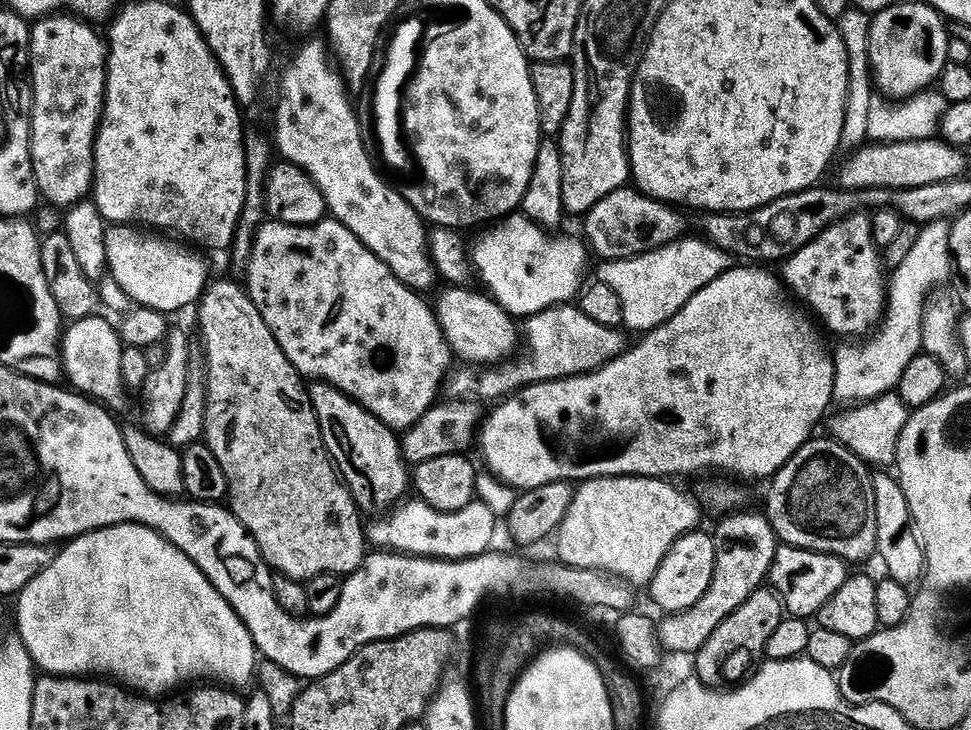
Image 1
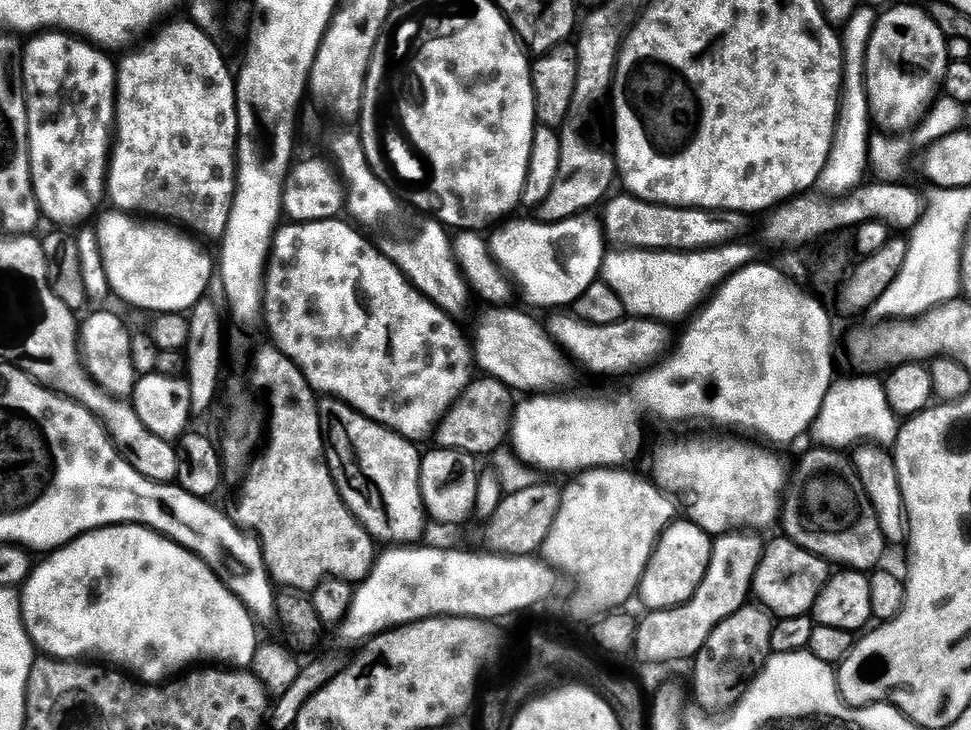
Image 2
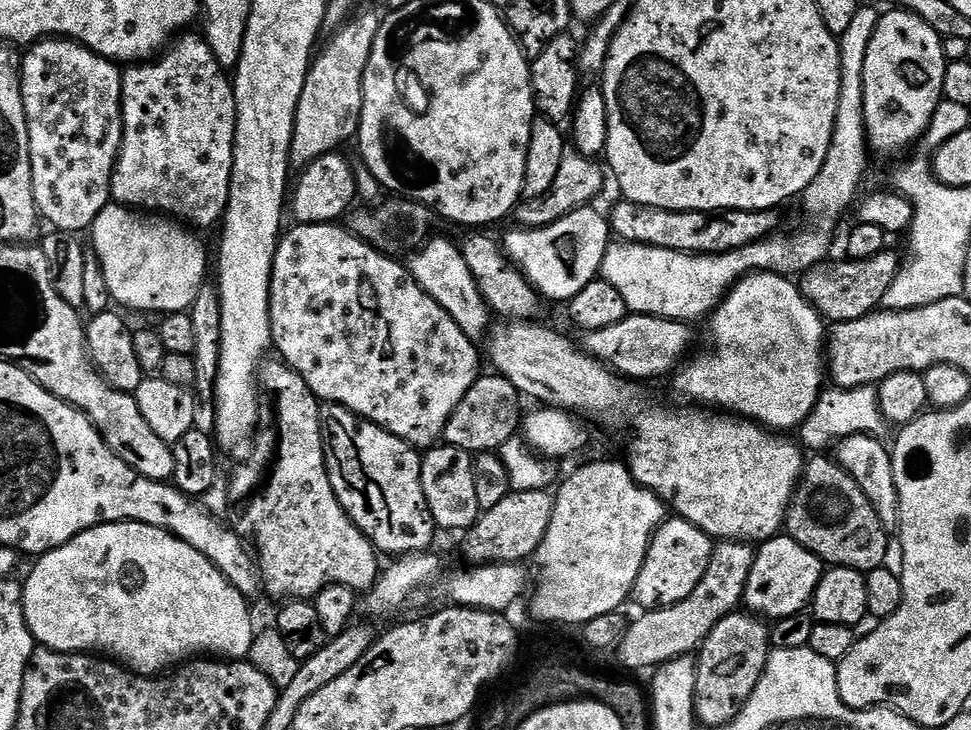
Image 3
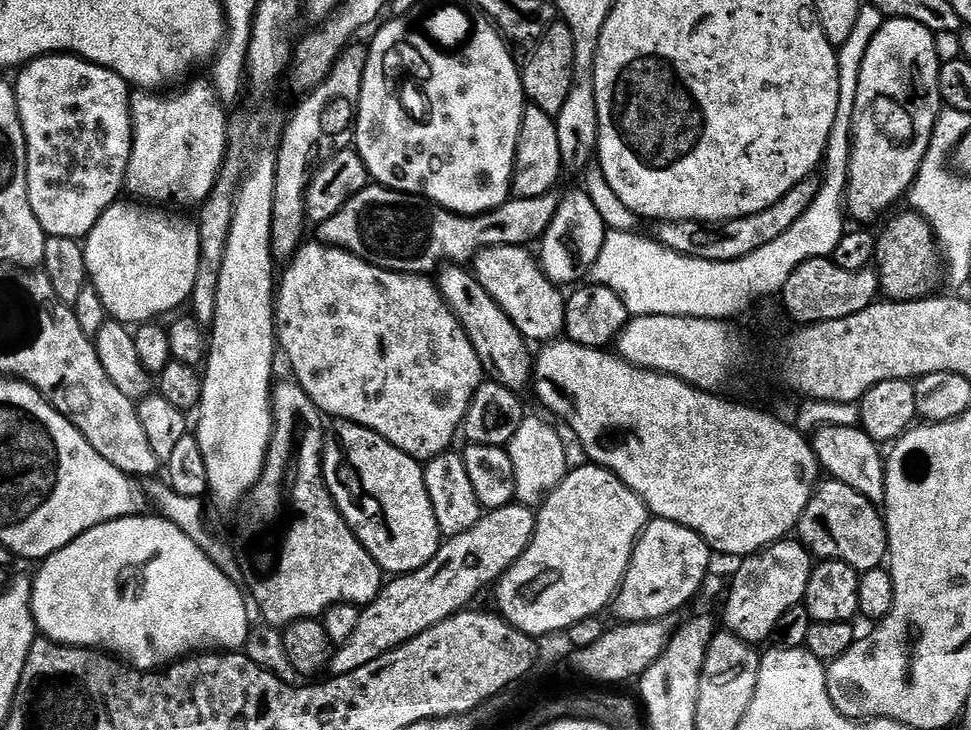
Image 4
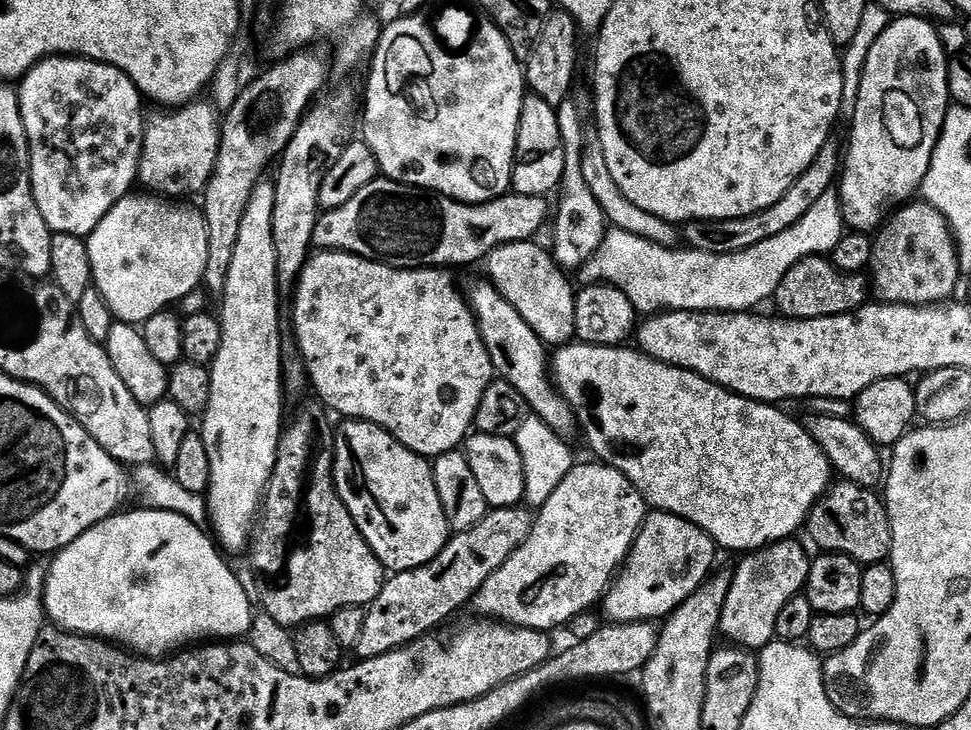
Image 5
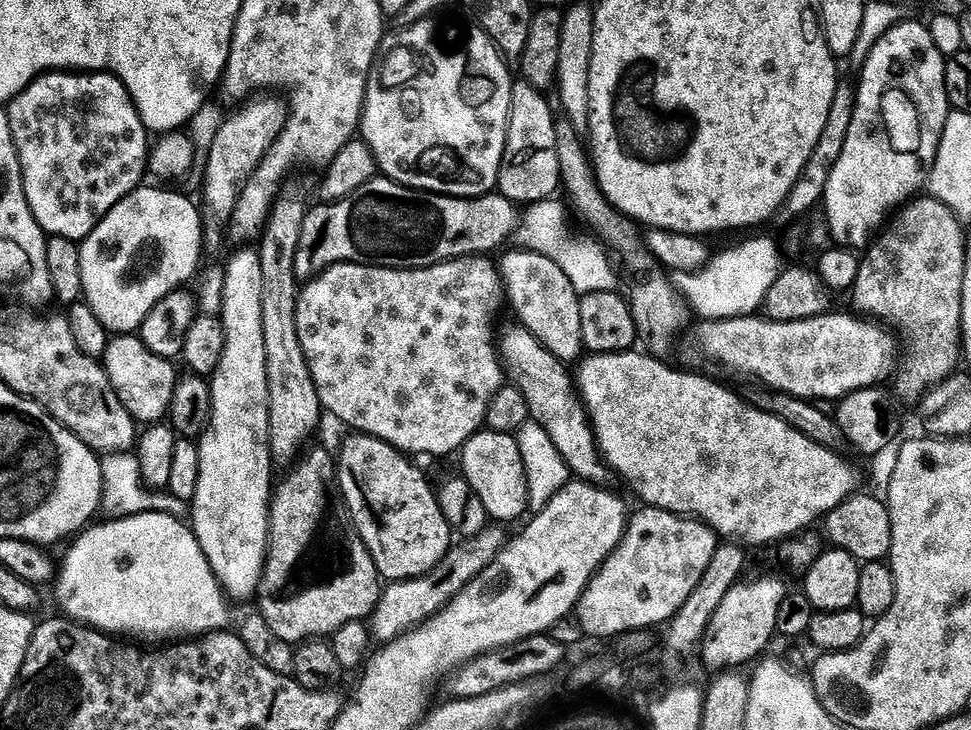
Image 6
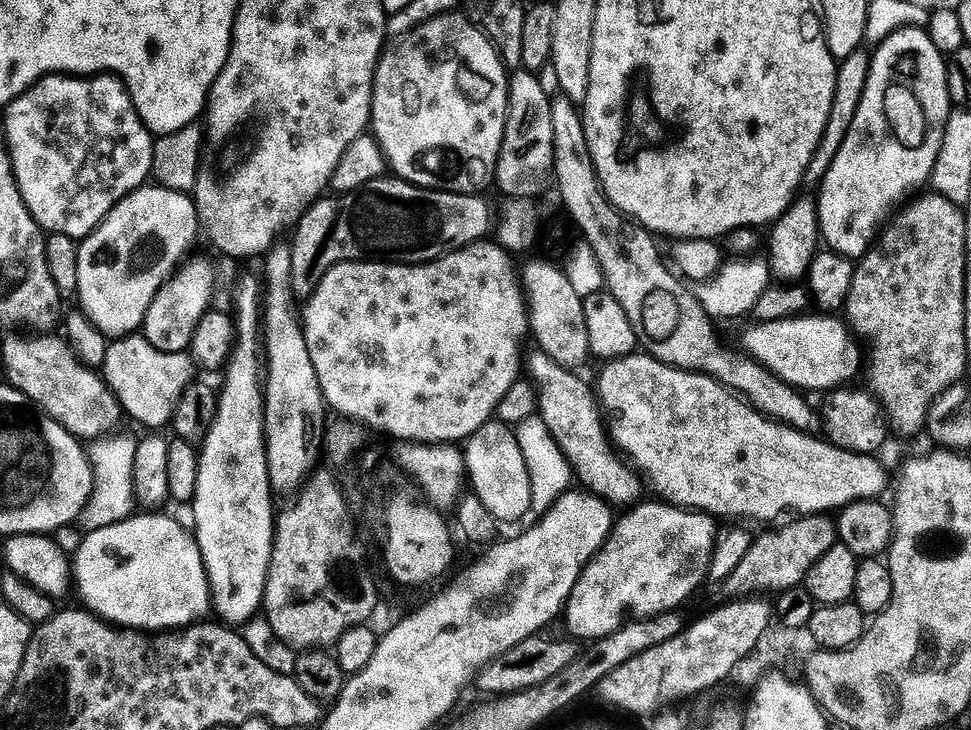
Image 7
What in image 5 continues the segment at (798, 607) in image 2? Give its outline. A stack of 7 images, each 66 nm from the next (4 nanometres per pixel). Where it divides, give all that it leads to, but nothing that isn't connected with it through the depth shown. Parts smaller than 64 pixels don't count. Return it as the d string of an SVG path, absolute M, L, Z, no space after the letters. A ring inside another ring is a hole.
M791 539L782 540L779 544L769 544L754 552L749 552L743 557L740 569L735 569L730 586L730 594L726 594L726 606L720 615L720 632L728 635L733 645L749 650L759 650L772 643L776 634L778 614L786 602L805 591L810 574L812 560L808 552L800 544L792 544Z

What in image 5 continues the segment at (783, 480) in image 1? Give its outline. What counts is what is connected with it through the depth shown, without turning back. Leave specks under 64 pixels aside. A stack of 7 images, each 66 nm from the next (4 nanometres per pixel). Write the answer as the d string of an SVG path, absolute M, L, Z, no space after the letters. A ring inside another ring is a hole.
M847 482L833 483L812 507L806 521L806 532L812 535L820 550L841 552L843 556L854 558L861 566L887 561L892 550L890 518L883 499L875 491Z

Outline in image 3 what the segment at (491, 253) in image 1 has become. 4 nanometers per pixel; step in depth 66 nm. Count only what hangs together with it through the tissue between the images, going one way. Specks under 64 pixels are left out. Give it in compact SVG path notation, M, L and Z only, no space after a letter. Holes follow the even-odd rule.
M589 206L586 208L579 208L578 210L574 210L571 216L567 216L566 218L562 218L558 222L554 222L549 226L549 228L525 228L521 227L519 229L520 232L508 232L504 236L504 240L502 239L502 248L506 253L509 260L512 261L513 264L516 265L519 271L523 272L527 277L529 283L532 287L540 293L543 299L550 300L561 300L561 302L567 302L572 300L577 296L578 291L582 290L583 287L588 286L590 281L597 279L600 276L600 267L602 266L602 262L604 261L604 255L606 254L606 250L608 249L608 245L610 243L610 224L606 219L605 213L604 216L600 212L595 212L595 207Z

